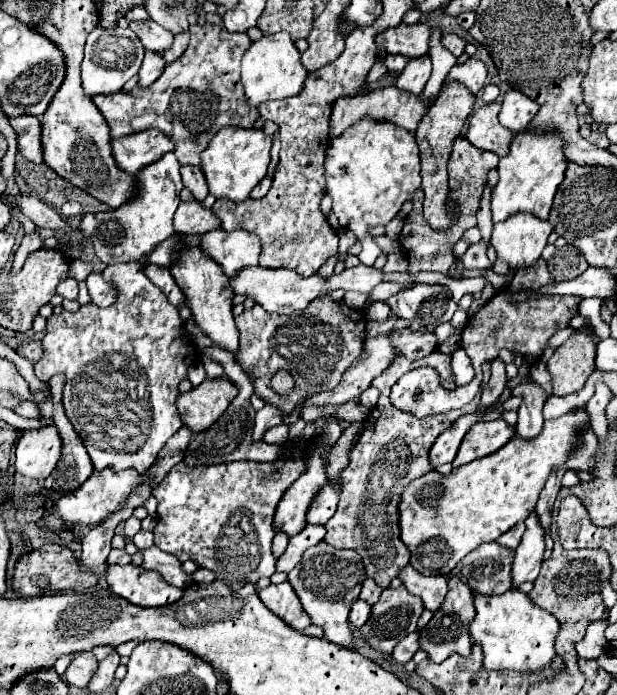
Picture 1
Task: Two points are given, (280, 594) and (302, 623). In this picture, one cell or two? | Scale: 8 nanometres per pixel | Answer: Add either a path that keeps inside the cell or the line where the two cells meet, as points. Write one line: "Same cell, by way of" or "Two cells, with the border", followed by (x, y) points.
Same cell, by way of (294, 606)

